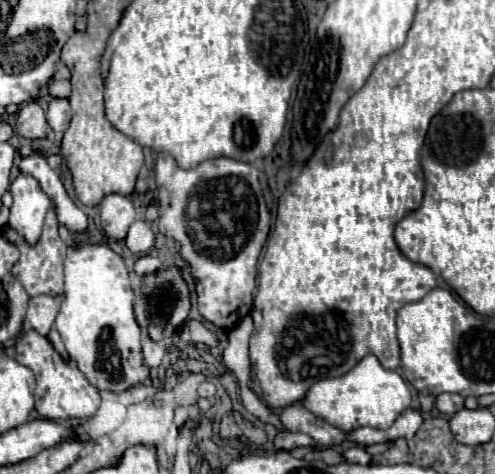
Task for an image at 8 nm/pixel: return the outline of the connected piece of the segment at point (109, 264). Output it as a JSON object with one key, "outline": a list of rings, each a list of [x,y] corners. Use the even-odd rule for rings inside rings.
{"outline":[[[79,245],[77,249],[67,249],[65,259],[65,301],[61,303],[61,313],[55,319],[55,327],[65,343],[69,357],[77,363],[77,369],[89,379],[99,391],[123,393],[131,387],[139,387],[151,373],[145,367],[141,351],[141,329],[133,313],[135,295],[129,287],[129,273],[125,261],[107,245]]]}

